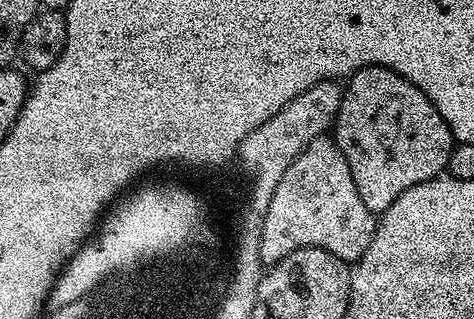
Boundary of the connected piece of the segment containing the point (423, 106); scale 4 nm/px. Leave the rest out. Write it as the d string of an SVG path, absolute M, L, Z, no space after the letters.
M380 66L359 68L345 81L332 133L349 162L360 199L375 214L388 210L404 190L443 175L456 143L448 122L428 97L412 82Z

